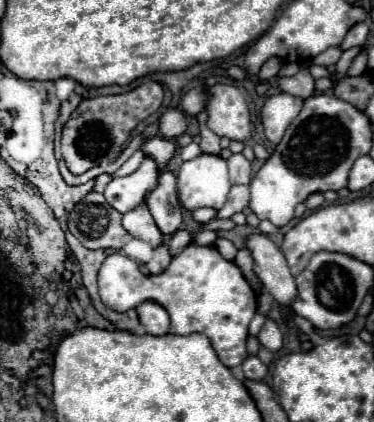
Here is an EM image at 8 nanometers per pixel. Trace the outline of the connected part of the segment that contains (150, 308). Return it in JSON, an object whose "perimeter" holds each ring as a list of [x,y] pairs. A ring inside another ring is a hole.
{"perimeter":[[[145,300],[143,304],[137,306],[137,312],[139,312],[139,320],[145,326],[147,334],[161,336],[169,332],[169,314],[161,304],[153,300]]]}

